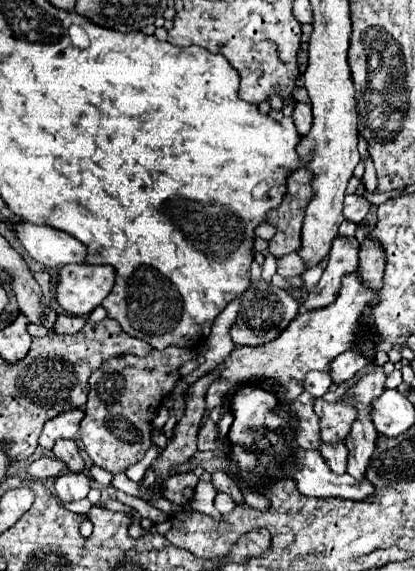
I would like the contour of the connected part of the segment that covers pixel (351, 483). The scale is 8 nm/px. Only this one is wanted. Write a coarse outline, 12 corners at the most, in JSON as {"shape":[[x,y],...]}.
{"shape":[[299,449],[297,489],[309,497],[363,501],[369,481],[335,475],[317,451]]}

